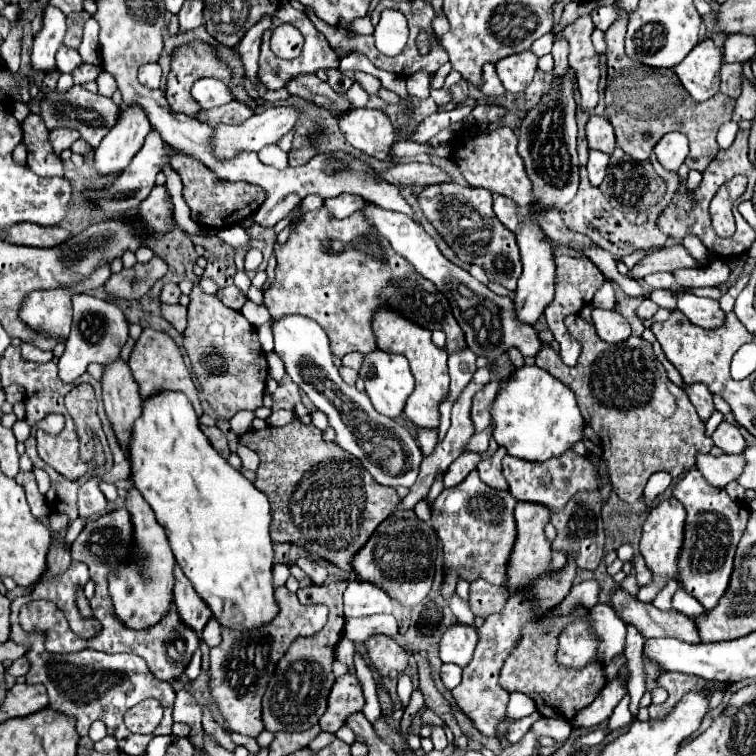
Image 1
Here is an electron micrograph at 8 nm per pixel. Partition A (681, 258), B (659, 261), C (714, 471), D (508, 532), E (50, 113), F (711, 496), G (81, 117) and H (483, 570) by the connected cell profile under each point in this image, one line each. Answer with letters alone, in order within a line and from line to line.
A B
C
D H
E G
F

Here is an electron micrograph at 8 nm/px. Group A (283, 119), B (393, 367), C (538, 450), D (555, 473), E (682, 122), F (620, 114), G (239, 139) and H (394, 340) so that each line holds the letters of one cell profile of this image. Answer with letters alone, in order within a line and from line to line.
A G
B
C
D
E F
H

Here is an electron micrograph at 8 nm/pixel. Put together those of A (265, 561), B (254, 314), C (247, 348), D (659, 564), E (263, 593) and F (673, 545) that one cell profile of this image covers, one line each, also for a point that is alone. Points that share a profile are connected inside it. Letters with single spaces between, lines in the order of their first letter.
A E
B
C
D F

